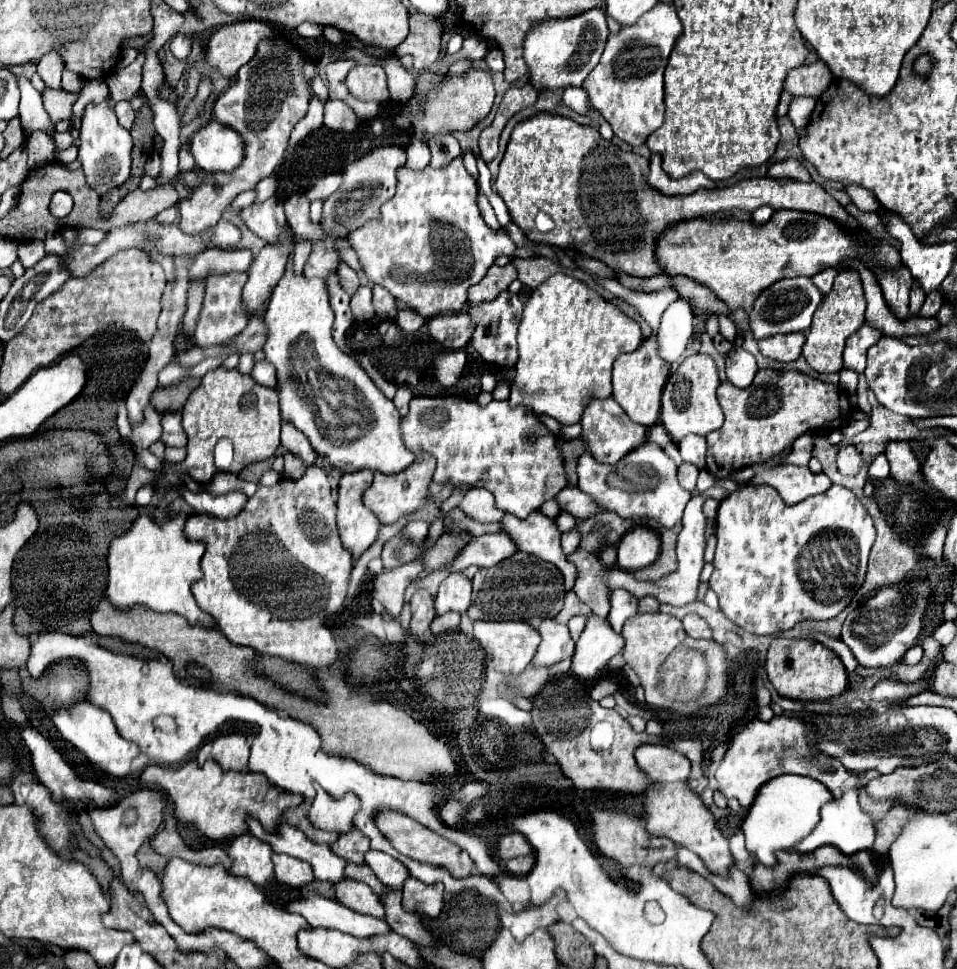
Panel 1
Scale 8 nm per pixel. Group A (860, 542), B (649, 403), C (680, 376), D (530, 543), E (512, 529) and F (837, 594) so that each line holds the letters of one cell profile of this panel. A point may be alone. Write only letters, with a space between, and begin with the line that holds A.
A F
B
C
D E

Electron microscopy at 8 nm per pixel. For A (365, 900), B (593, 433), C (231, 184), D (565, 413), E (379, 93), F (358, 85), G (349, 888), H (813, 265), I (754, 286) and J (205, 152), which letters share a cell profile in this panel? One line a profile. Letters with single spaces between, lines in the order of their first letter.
A G
B
C
D
E F
H I
J

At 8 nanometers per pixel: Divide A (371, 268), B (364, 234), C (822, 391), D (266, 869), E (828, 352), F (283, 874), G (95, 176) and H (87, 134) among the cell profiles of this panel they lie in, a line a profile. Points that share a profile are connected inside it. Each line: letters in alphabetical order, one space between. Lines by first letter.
A B
C
D
E
F
G H

